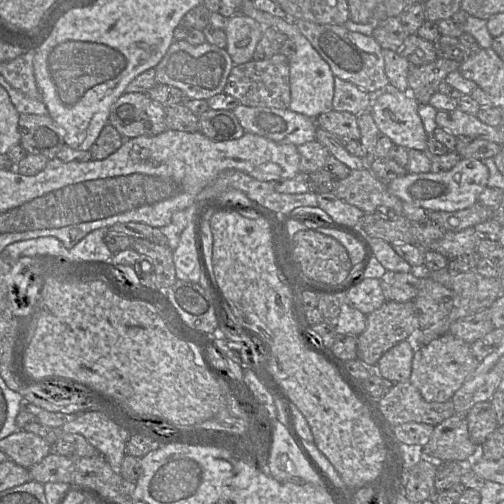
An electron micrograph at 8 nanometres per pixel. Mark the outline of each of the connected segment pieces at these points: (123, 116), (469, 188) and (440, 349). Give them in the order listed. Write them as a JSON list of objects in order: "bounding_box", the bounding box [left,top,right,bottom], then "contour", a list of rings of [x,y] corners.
[{"bounding_box":[109,92,167,138],"contour":[[[125,92],[113,104],[109,124],[114,126],[123,138],[158,135],[167,129],[165,108],[153,101],[147,93]]]},{"bounding_box":[387,158,489,212],"contour":[[[461,158],[451,170],[438,173],[406,173],[387,185],[388,190],[403,203],[419,206],[429,212],[454,212],[472,207],[487,187],[489,170],[483,161]]]},{"bounding_box":[409,333,479,402],"contour":[[[450,333],[433,339],[427,344],[417,344],[412,358],[409,382],[427,402],[446,402],[463,385],[477,368],[479,361],[471,351],[470,344]]]}]

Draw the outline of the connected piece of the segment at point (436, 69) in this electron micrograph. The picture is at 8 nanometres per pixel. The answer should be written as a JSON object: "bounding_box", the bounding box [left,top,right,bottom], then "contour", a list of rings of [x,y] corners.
{"bounding_box":[408,58,460,104],"contour":[[[446,58],[421,65],[410,65],[408,71],[408,91],[419,104],[429,104],[430,98],[438,91],[446,76],[459,70],[460,63]]]}

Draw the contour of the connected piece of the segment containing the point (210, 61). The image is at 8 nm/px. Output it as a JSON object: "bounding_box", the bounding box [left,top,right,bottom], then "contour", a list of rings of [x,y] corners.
{"bounding_box":[155,40,233,100],"contour":[[[174,40],[155,67],[156,81],[180,89],[187,99],[208,100],[224,92],[233,66],[231,56],[225,48],[212,45],[207,41],[200,45],[192,45],[186,40]]]}

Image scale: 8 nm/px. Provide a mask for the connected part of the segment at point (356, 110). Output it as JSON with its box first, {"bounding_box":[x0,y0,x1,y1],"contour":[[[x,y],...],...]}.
{"bounding_box":[333,77,373,115],"contour":[[[338,77],[334,78],[333,110],[359,115],[370,109],[372,97],[373,95],[356,85]]]}

